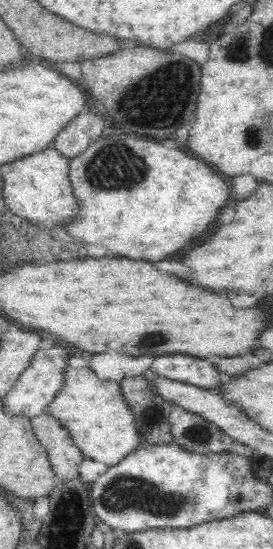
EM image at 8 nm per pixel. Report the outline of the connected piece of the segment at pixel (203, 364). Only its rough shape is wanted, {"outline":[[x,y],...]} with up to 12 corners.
{"outline":[[155,356],[149,372],[204,389],[225,376],[208,359]]}

